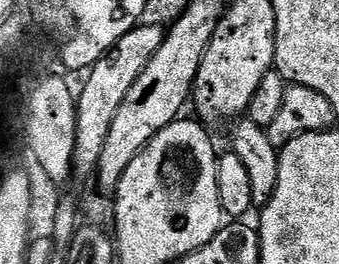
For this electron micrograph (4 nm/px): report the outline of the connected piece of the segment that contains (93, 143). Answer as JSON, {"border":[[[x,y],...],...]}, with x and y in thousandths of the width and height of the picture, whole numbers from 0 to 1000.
{"border":[[[410,95],[392,102],[307,220],[283,231],[277,250],[263,258],[254,318],[224,360],[230,394],[230,470],[224,473],[224,549],[218,553],[218,644],[221,667],[254,678],[280,659],[289,644],[295,580],[307,580],[307,534],[319,534],[319,504],[330,489],[330,458],[342,458],[342,428],[354,398],[366,398],[366,367],[378,367],[378,337],[401,322],[413,277],[448,231],[460,186],[472,186],[484,144],[481,106],[428,102]]]}

